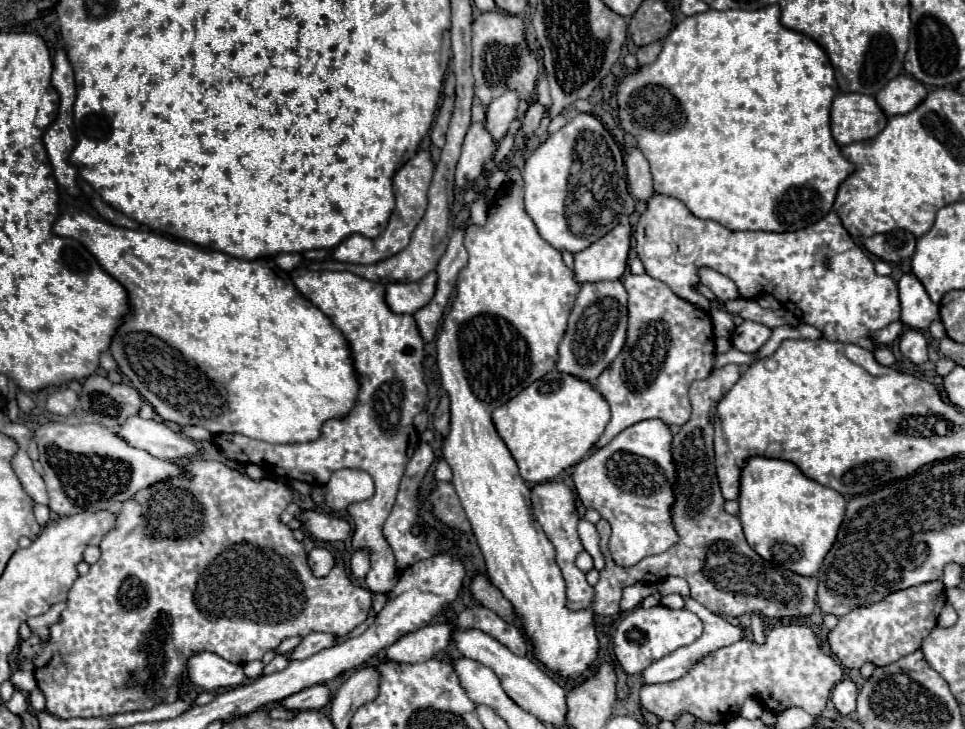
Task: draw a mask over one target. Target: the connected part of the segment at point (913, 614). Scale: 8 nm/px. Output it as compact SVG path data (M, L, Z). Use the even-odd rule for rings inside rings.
M940 581L922 583L918 587L908 587L906 591L894 591L870 607L856 607L830 631L828 639L832 655L838 657L844 667L860 669L866 661L872 661L876 667L884 667L886 663L914 653L920 649L922 639L936 627L942 601L946 603L946 593L942 591Z

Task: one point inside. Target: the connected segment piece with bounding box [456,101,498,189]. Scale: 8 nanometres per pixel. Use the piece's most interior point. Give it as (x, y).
(478, 147)

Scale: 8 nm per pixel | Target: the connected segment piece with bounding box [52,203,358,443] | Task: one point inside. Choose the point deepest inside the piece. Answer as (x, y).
(211, 340)

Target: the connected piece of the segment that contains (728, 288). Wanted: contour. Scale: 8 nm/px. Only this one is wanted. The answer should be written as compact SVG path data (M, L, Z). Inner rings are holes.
M702 269L700 271L700 283L706 285L722 301L732 301L732 299L740 297L736 283L732 279L728 279L726 275L714 271L714 269Z

